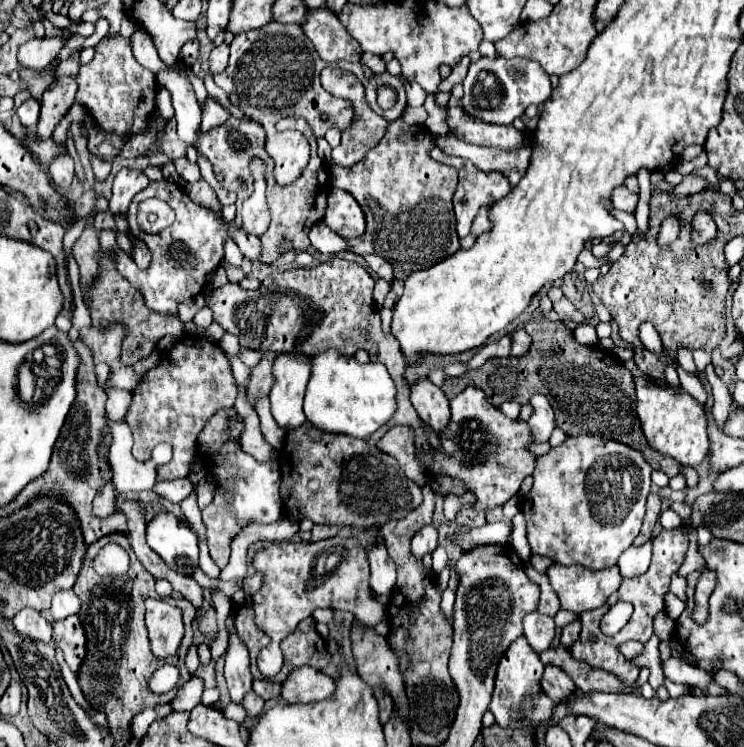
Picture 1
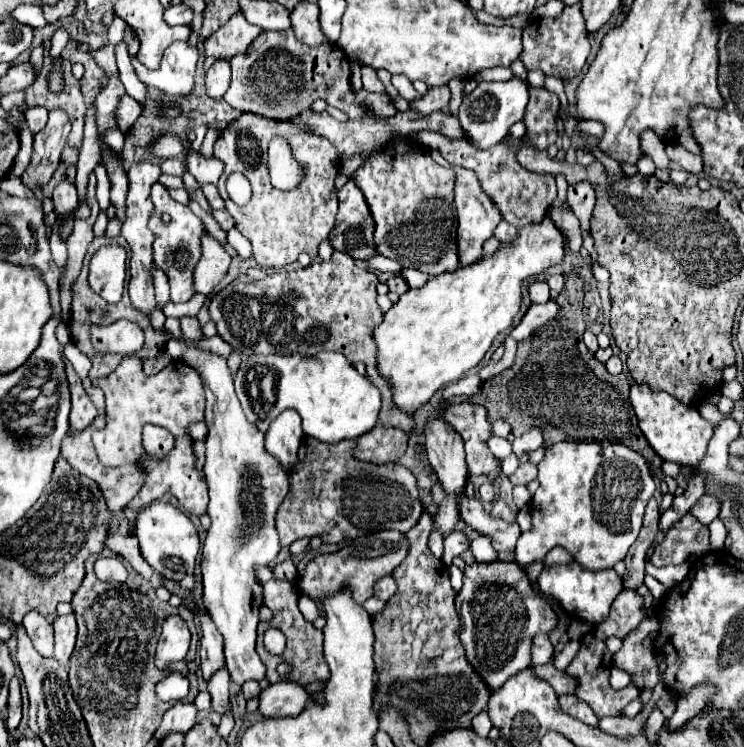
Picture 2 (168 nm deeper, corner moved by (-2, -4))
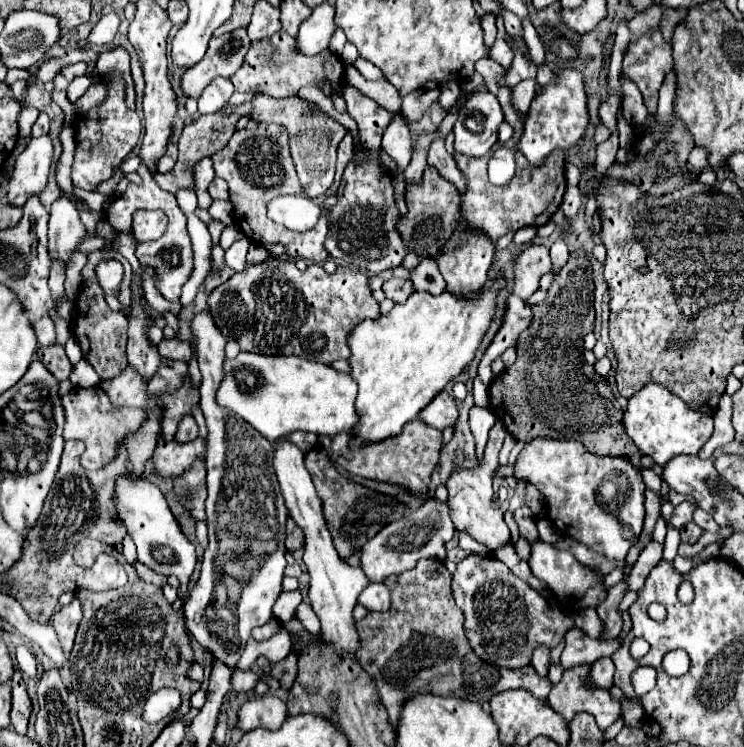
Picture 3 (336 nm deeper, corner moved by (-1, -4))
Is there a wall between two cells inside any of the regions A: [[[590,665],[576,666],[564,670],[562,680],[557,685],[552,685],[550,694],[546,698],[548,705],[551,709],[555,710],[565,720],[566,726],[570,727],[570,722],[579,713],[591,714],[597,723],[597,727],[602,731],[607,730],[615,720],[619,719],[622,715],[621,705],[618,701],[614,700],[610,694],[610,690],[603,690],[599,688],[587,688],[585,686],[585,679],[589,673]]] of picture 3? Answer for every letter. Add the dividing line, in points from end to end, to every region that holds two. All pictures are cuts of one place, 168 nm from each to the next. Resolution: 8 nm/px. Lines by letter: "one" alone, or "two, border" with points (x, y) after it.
A: one

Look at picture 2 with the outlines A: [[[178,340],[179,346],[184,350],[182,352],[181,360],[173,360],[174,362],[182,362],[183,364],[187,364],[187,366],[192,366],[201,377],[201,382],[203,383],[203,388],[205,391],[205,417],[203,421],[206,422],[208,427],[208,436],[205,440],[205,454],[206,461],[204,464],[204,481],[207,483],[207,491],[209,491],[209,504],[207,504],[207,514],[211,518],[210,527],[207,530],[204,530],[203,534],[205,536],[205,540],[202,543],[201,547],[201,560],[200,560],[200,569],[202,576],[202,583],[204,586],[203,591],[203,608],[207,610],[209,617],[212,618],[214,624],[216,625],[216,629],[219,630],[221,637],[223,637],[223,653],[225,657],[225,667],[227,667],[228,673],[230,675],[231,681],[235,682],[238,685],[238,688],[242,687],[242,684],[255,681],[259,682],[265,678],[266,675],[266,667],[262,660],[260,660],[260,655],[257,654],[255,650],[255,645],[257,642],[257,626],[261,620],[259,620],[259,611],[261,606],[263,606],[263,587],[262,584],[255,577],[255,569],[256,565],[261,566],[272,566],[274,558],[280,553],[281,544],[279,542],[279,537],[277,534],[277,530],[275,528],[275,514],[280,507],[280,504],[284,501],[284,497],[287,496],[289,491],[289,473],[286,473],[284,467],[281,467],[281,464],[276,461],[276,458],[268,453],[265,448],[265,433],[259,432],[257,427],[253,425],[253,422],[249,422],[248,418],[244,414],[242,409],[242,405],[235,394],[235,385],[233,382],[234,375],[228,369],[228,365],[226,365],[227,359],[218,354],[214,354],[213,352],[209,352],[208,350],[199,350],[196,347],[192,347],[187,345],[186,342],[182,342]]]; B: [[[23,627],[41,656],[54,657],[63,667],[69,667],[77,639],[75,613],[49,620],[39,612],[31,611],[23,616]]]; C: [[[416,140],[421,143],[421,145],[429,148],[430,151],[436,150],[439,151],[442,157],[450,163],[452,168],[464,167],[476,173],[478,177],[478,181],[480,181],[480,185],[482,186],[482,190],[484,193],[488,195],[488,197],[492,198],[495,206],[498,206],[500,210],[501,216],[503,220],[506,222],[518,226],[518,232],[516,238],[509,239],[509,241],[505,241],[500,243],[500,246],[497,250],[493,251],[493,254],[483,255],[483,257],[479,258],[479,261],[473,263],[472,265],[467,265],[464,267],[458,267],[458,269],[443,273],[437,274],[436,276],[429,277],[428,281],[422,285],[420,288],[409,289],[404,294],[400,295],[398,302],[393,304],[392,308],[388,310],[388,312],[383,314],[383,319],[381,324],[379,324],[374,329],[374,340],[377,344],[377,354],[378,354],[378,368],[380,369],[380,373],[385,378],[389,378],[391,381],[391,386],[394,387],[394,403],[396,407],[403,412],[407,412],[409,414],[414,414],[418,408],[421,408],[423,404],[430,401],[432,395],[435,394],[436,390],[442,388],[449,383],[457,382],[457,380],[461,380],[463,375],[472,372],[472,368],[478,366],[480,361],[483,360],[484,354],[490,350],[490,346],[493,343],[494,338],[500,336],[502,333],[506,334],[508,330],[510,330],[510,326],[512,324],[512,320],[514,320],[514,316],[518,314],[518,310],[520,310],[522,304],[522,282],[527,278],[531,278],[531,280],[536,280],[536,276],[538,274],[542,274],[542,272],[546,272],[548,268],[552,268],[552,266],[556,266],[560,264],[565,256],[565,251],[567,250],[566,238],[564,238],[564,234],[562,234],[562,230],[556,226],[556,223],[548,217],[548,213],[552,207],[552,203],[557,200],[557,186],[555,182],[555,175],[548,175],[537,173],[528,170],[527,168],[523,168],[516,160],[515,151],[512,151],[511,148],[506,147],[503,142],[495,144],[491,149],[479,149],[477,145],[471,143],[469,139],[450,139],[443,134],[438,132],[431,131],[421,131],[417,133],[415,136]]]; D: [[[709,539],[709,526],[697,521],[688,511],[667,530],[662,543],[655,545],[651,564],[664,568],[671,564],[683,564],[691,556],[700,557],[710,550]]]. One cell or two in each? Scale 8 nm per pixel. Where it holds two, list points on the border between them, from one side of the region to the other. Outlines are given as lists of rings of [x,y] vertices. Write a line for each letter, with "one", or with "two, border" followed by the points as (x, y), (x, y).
A: one
B: two, border (52, 620), (50, 625), (54, 638), (52, 645), (53, 656)
C: two, border (547, 216), (539, 221), (519, 227)
D: one

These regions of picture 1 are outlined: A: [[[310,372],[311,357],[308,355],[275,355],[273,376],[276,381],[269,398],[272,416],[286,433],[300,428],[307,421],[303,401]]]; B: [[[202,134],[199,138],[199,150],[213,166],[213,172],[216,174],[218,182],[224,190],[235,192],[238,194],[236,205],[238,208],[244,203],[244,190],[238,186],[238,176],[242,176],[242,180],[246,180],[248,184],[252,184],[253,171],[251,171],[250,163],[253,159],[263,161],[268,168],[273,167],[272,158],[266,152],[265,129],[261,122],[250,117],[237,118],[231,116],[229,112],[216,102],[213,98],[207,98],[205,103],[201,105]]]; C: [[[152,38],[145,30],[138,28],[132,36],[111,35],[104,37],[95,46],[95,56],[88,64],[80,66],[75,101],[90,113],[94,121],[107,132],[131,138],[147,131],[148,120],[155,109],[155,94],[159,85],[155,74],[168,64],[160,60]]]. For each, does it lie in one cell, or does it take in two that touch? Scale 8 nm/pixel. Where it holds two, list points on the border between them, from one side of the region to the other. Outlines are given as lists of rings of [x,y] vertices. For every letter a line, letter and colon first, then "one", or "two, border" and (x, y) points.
A: one
B: two, border (230, 115), (221, 124), (203, 132)
C: two, border (129, 38), (129, 46), (134, 58), (154, 74)

